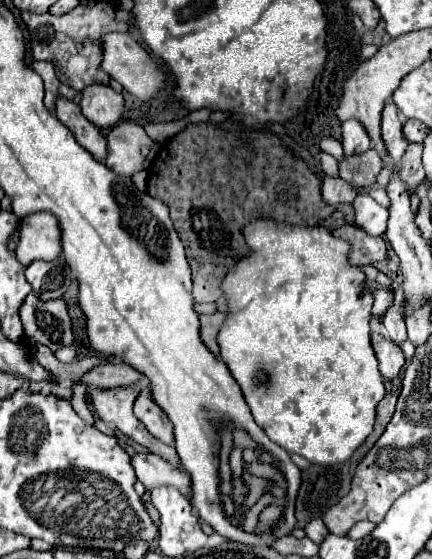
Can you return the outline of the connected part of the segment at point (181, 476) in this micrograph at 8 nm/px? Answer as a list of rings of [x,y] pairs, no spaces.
[[[134,453],[130,465],[136,471],[138,481],[152,489],[156,485],[172,485],[184,495],[190,495],[190,475],[184,469],[176,469],[154,453]]]

